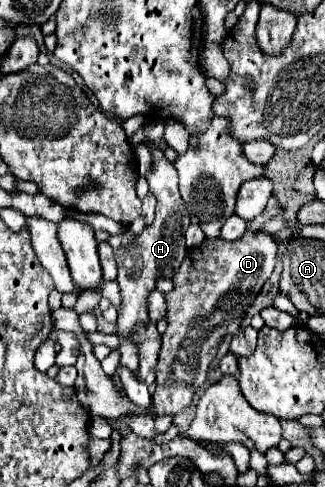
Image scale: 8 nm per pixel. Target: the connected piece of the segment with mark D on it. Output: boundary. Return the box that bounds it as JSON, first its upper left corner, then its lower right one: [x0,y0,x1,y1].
[152,231,278,415]

